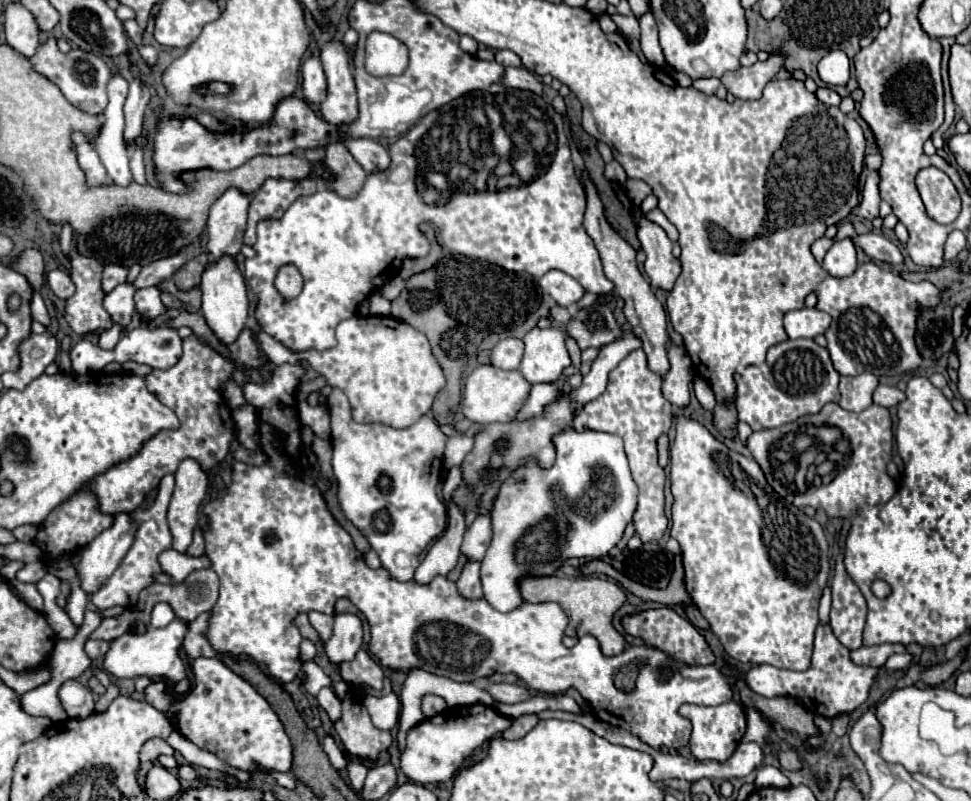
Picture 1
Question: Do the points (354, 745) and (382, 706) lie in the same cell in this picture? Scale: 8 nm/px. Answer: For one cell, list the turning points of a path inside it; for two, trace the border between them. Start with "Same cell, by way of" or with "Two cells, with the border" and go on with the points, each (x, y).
Two cells, with the border (359, 698), (368, 710), (368, 715), (370, 715), (374, 727), (382, 731), (391, 731)

